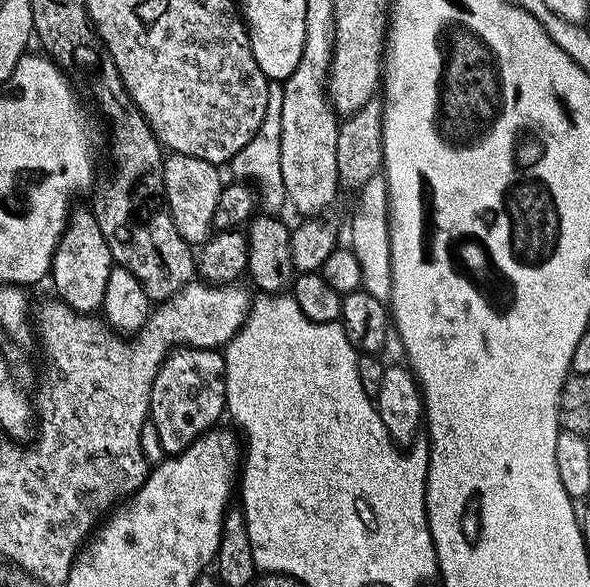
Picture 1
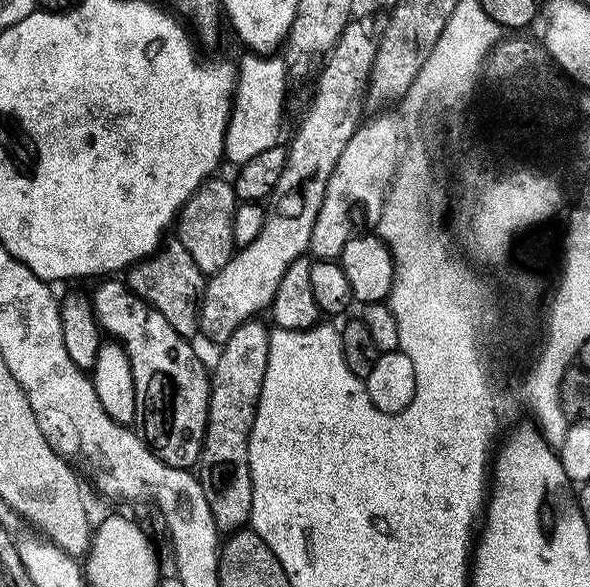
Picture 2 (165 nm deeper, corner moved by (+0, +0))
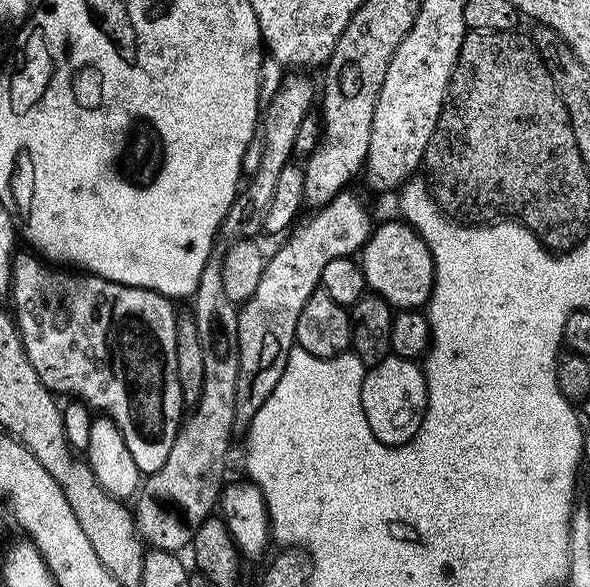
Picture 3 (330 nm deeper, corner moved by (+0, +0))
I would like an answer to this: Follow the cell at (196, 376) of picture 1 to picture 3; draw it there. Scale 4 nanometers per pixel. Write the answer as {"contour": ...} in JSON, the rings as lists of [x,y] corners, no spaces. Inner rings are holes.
{"contour":[[[31,254],[32,256],[20,256],[17,255],[15,257],[14,263],[12,265],[12,286],[10,289],[10,301],[12,300],[12,308],[11,311],[14,313],[14,323],[20,334],[20,341],[24,344],[24,349],[26,350],[26,358],[30,358],[30,366],[34,366],[34,374],[38,374],[38,378],[40,381],[44,383],[46,387],[53,394],[61,394],[60,392],[69,392],[69,397],[79,398],[83,403],[87,404],[89,409],[95,410],[97,413],[103,414],[105,416],[109,416],[111,420],[118,426],[118,430],[122,434],[122,438],[126,442],[126,450],[130,450],[130,458],[134,458],[134,466],[138,466],[138,470],[141,474],[151,474],[156,471],[159,471],[162,466],[165,465],[166,460],[170,456],[171,447],[174,446],[175,436],[177,432],[181,429],[182,423],[182,414],[180,416],[180,411],[186,408],[184,402],[184,395],[182,394],[182,390],[178,386],[178,366],[176,365],[176,321],[178,319],[178,312],[175,312],[172,309],[173,301],[169,299],[169,297],[164,296],[160,292],[152,292],[149,288],[135,288],[134,286],[130,286],[129,284],[119,284],[118,282],[114,282],[113,280],[107,280],[106,278],[102,278],[101,276],[94,276],[91,274],[76,274],[80,276],[71,276],[71,271],[61,270],[59,267],[53,266],[51,263],[45,262],[39,255]]]}

